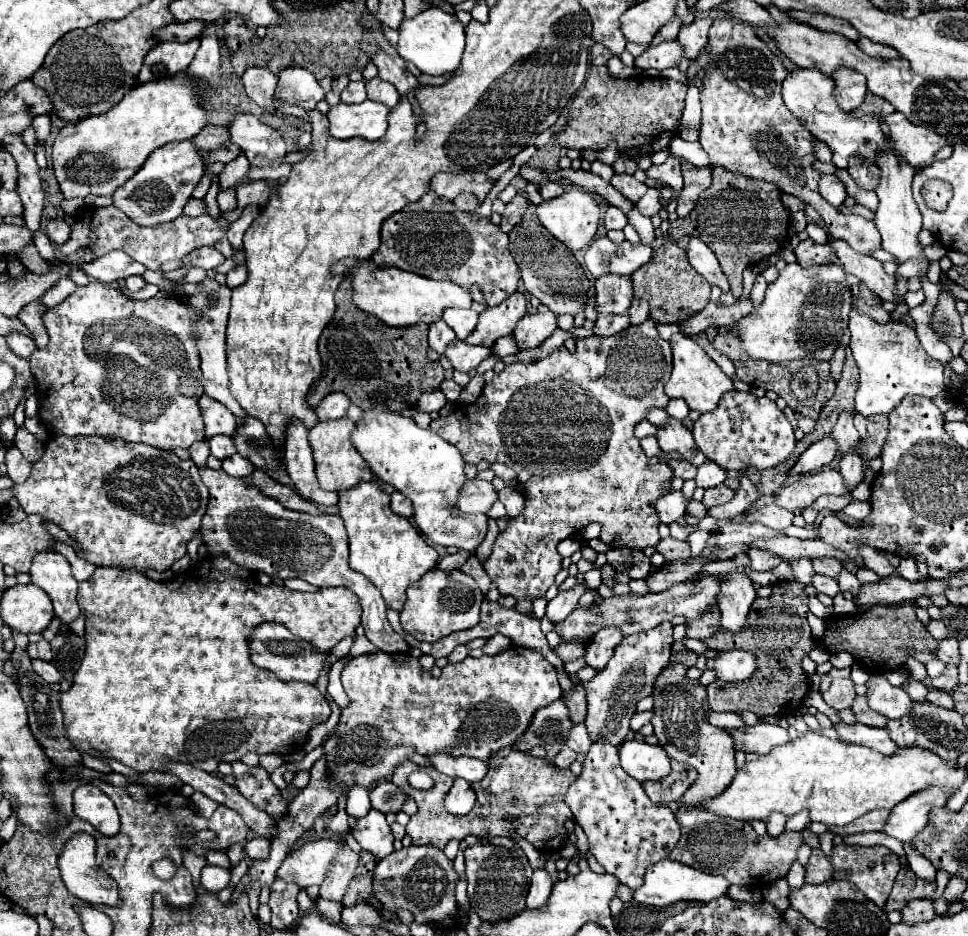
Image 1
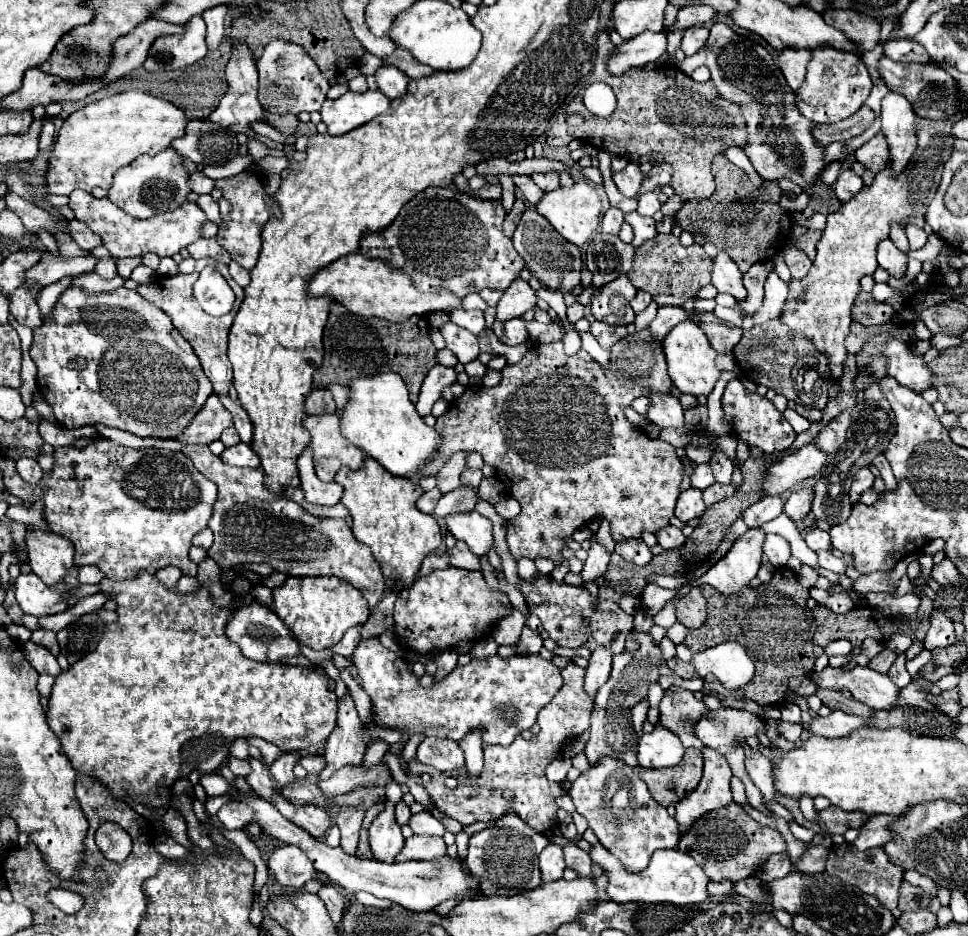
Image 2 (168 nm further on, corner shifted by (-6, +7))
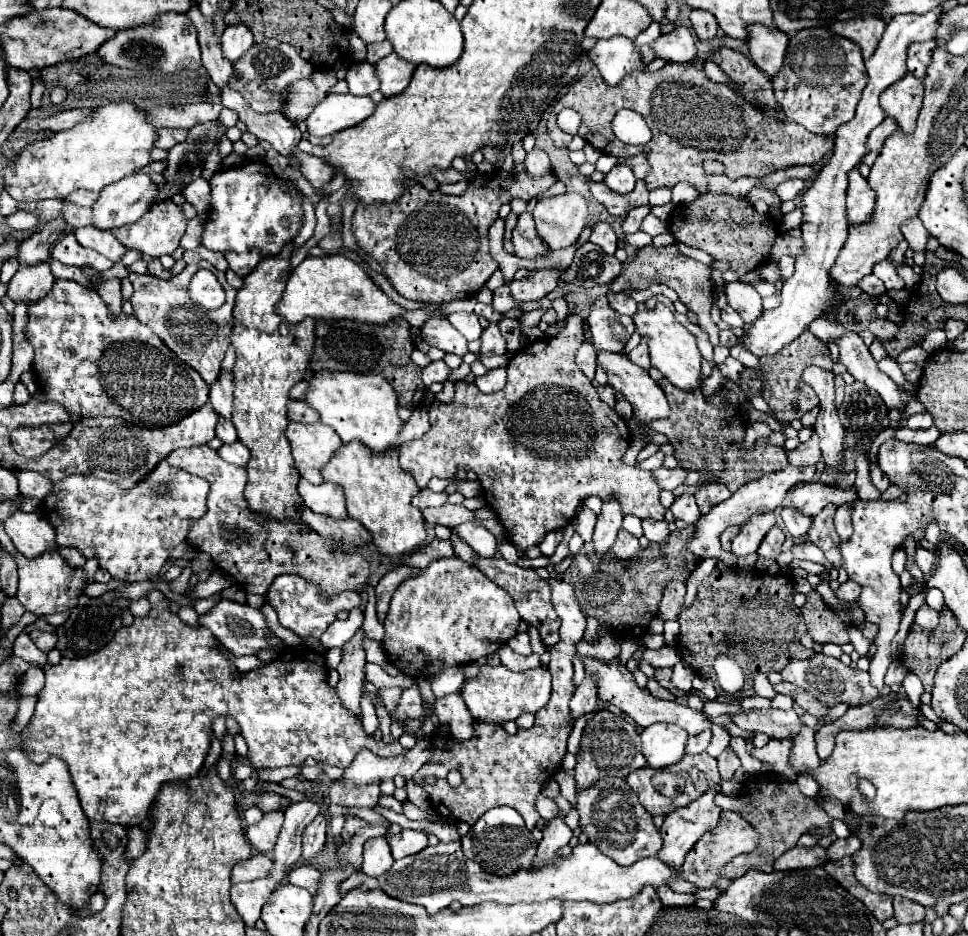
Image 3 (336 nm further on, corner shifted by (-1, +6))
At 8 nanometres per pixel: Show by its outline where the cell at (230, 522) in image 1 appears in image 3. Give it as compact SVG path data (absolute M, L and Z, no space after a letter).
M206 444L204 446L194 446L194 448L178 448L174 450L168 458L166 458L172 466L206 478L210 482L210 492L208 492L208 512L190 528L188 534L188 542L192 546L196 546L198 550L206 552L212 556L212 560L216 562L216 566L220 570L226 570L232 578L236 578L236 582L246 590L246 592L254 592L264 596L268 586L272 584L272 580L280 574L298 574L304 576L312 582L318 582L318 586L328 592L340 592L340 590L362 590L368 576L370 576L370 564L368 560L358 554L358 552L348 552L342 546L338 546L338 542L334 538L324 538L320 536L316 530L312 530L308 524L304 522L294 522L294 518L288 518L284 522L278 522L278 530L272 530L272 520L266 514L258 514L254 510L248 508L248 502L244 498L244 488L246 488L246 470L234 464L224 462L216 450L210 450Z

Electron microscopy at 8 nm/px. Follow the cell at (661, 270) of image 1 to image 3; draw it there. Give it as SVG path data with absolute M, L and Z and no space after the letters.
M670 244L670 246L662 246L662 248L654 248L654 246L644 246L636 252L636 256L624 264L622 268L622 274L610 284L610 290L612 292L622 292L624 288L632 286L632 288L638 288L638 290L646 290L650 284L666 284L670 286L672 290L676 290L678 298L686 304L688 310L692 310L698 320L700 320L700 328L704 332L714 332L714 328L718 330L718 326L714 326L714 322L710 320L710 308L712 308L712 294L714 294L714 288L712 288L712 282L710 282L710 268L690 256L684 256L676 244Z

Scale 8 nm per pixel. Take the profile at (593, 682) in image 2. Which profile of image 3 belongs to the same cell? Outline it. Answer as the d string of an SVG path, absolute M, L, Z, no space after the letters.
M584 678L584 682L576 688L572 700L570 700L570 710L572 710L572 720L576 720L578 716L596 710L596 702L598 702L598 686L596 686L596 678Z

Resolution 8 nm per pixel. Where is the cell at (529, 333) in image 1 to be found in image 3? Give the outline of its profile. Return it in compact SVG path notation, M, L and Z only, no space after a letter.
M490 324L482 336L482 348L480 348L480 354L484 356L492 356L492 354L506 354L506 338L502 336L498 324Z

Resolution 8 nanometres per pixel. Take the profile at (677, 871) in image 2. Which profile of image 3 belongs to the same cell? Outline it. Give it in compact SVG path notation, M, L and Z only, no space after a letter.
M440 842L438 846L428 846L416 856L406 856L396 860L394 866L378 876L380 890L388 896L420 904L428 912L440 912L448 908L450 902L460 902L462 906L474 906L482 902L498 902L498 904L514 904L514 902L540 902L546 898L560 900L590 900L596 904L612 904L624 898L632 898L642 892L644 886L652 886L658 890L660 886L668 886L668 880L682 878L682 874L662 862L658 856L648 856L632 866L618 866L606 854L598 850L596 844L578 844L572 850L570 858L556 858L552 864L534 868L532 872L518 870L510 878L500 878L486 874L476 862L466 862L460 842Z

